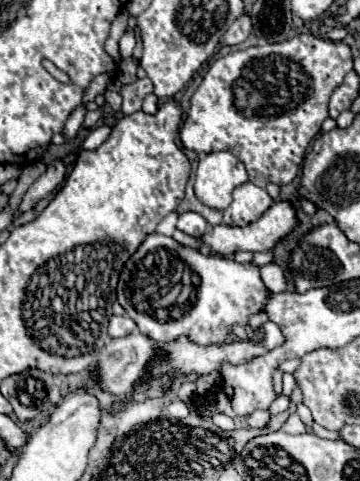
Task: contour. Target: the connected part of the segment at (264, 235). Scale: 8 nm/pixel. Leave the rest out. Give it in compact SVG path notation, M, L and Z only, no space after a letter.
M278 201L274 203L258 221L246 225L246 227L230 227L230 225L218 225L214 227L212 235L202 235L206 245L220 255L234 255L238 251L250 251L250 253L260 253L260 251L272 251L282 239L286 239L296 227L300 225L296 205L294 201Z

